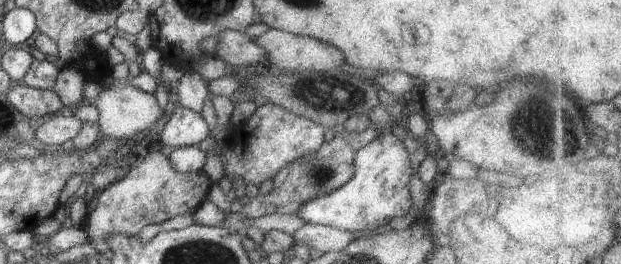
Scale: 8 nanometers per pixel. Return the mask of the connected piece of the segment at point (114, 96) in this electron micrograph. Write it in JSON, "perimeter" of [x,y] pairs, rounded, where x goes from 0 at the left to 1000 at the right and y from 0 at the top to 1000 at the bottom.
{"perimeter":[[[166,322],[166,341],[155,367],[151,398],[159,420],[159,485],[167,519],[190,530],[219,523],[221,504],[246,477],[264,428],[264,409],[253,386],[246,352],[238,352],[214,326],[177,337]]]}

